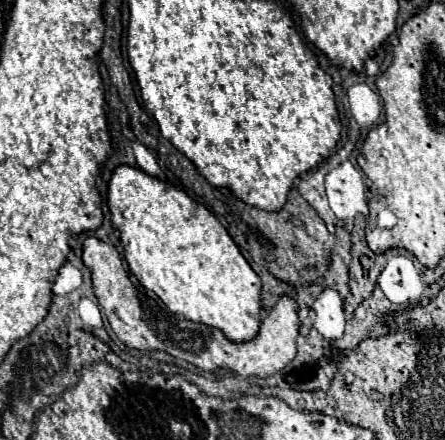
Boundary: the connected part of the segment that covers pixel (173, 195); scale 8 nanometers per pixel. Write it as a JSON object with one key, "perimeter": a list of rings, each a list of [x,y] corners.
{"perimeter":[[[119,166],[109,180],[109,210],[113,226],[121,232],[125,260],[135,278],[153,290],[163,304],[191,322],[213,326],[231,342],[249,342],[257,336],[261,326],[261,278],[247,264],[237,244],[221,222],[201,204],[191,200],[183,190],[161,182],[139,168]]]}

